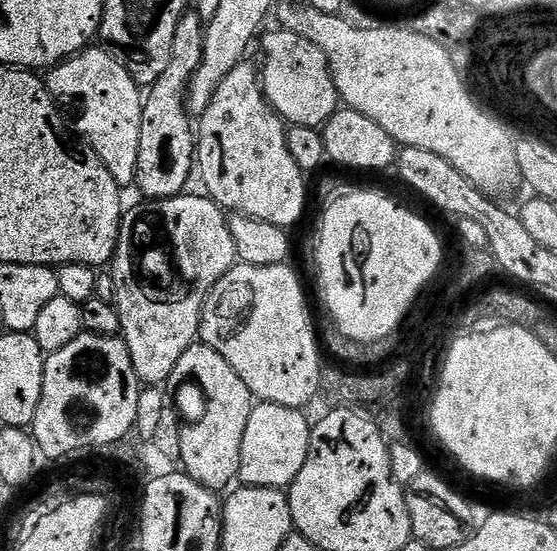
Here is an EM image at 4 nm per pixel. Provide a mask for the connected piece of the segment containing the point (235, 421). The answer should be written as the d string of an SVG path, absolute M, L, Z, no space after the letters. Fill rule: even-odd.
M200 341L192 343L187 353L179 357L179 365L175 365L168 386L176 389L184 383L197 383L201 387L206 394L207 413L201 421L186 422L182 426L179 437L183 448L181 465L184 474L199 481L199 485L220 492L221 487L228 488L228 483L239 476L243 432L247 429L247 421L251 421L255 400L243 377L239 377L239 373L227 365L227 360L211 349L211 345Z

